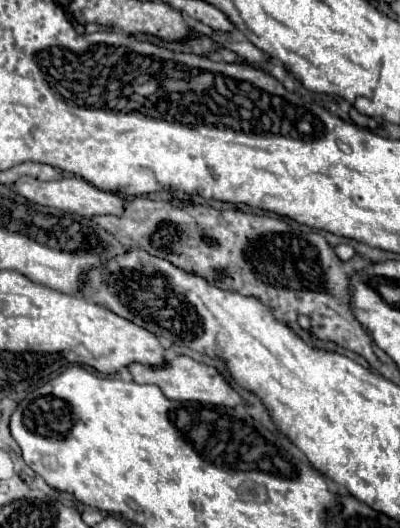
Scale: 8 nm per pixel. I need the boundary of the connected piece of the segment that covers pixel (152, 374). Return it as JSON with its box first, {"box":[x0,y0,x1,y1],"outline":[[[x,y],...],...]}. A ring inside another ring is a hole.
{"box":[127,356,243,406],"outline":[[[189,356],[169,358],[169,360],[165,360],[163,366],[145,366],[145,364],[133,362],[133,364],[127,366],[127,370],[129,370],[133,382],[139,382],[139,384],[157,384],[163,390],[163,394],[167,398],[173,398],[173,400],[181,400],[181,402],[195,400],[195,402],[219,404],[219,406],[237,406],[237,404],[243,404],[241,396],[225,382],[225,378],[213,366],[205,366],[201,362],[195,362]]]}

